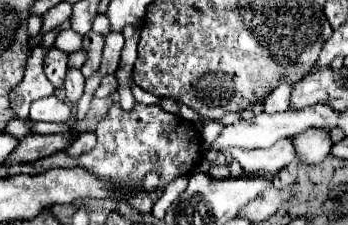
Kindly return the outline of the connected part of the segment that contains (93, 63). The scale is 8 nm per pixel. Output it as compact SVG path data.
M89 31L85 37L83 37L83 51L87 53L87 61L80 68L85 78L91 77L99 69L103 43L105 43L105 37L99 35L99 33L93 33Z

